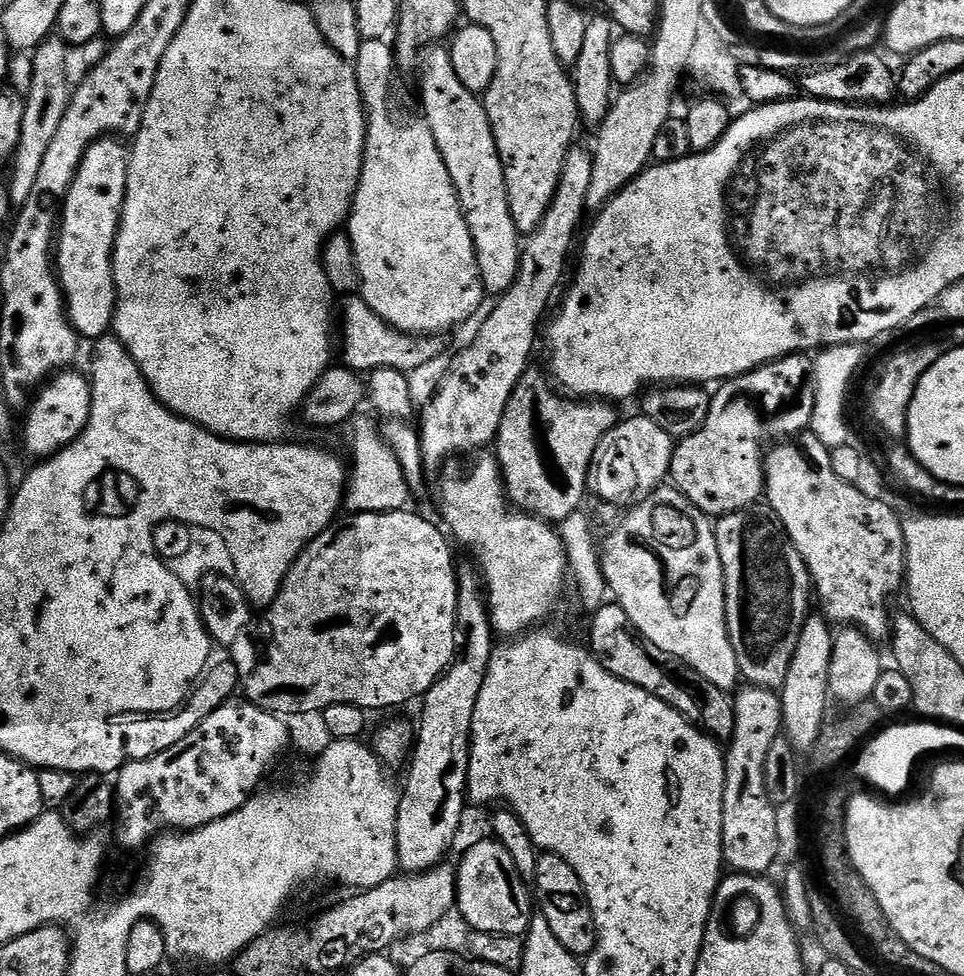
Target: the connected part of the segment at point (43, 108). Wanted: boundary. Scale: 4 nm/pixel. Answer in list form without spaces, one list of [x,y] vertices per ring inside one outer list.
[[[59,36],[47,38],[33,51],[32,78],[30,88],[28,92],[26,91],[22,138],[14,153],[12,176],[8,178],[8,193],[13,209],[20,210],[31,203],[42,161],[55,135],[58,134],[58,128],[68,109],[72,93],[72,84],[68,82],[68,52],[70,52],[70,46]]]

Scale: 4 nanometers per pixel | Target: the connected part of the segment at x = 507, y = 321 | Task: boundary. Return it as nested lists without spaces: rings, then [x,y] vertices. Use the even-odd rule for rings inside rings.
[[[573,146],[568,152],[560,185],[542,222],[529,235],[532,237],[523,241],[516,281],[499,297],[500,305],[485,318],[476,341],[457,354],[440,389],[433,394],[424,413],[419,413],[418,431],[425,457],[444,460],[459,452],[475,453],[487,449],[484,447],[487,444],[489,447],[499,436],[510,396],[529,371],[528,359],[536,348],[540,319],[547,314],[552,295],[561,291],[560,283],[568,268],[576,231],[588,212],[590,178],[594,178],[593,149],[580,147]]]

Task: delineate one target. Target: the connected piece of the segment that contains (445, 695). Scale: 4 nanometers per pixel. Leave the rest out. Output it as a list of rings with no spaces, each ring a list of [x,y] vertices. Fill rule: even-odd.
[[[461,567],[458,572],[460,597],[456,611],[457,629],[468,628],[468,637],[463,637],[462,647],[453,660],[452,665],[445,670],[444,675],[437,680],[436,685],[422,698],[424,717],[418,724],[418,737],[414,746],[414,757],[408,772],[408,781],[402,784],[400,809],[398,810],[400,868],[405,873],[415,874],[428,872],[437,864],[445,863],[448,851],[460,832],[460,823],[464,820],[464,804],[468,794],[468,774],[472,763],[472,723],[474,710],[478,706],[478,694],[482,694],[482,682],[486,682],[486,670],[490,670],[490,658],[494,651],[492,636],[494,629],[488,601],[485,596],[486,588],[482,583],[482,576],[475,567]]]

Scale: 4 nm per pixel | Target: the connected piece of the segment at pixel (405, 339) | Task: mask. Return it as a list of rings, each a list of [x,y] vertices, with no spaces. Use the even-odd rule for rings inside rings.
[[[352,294],[344,304],[344,360],[343,367],[353,372],[368,374],[375,368],[396,368],[405,374],[412,374],[415,368],[424,368],[444,352],[445,337],[440,334],[417,334],[400,332],[388,324],[364,301],[363,296]]]

